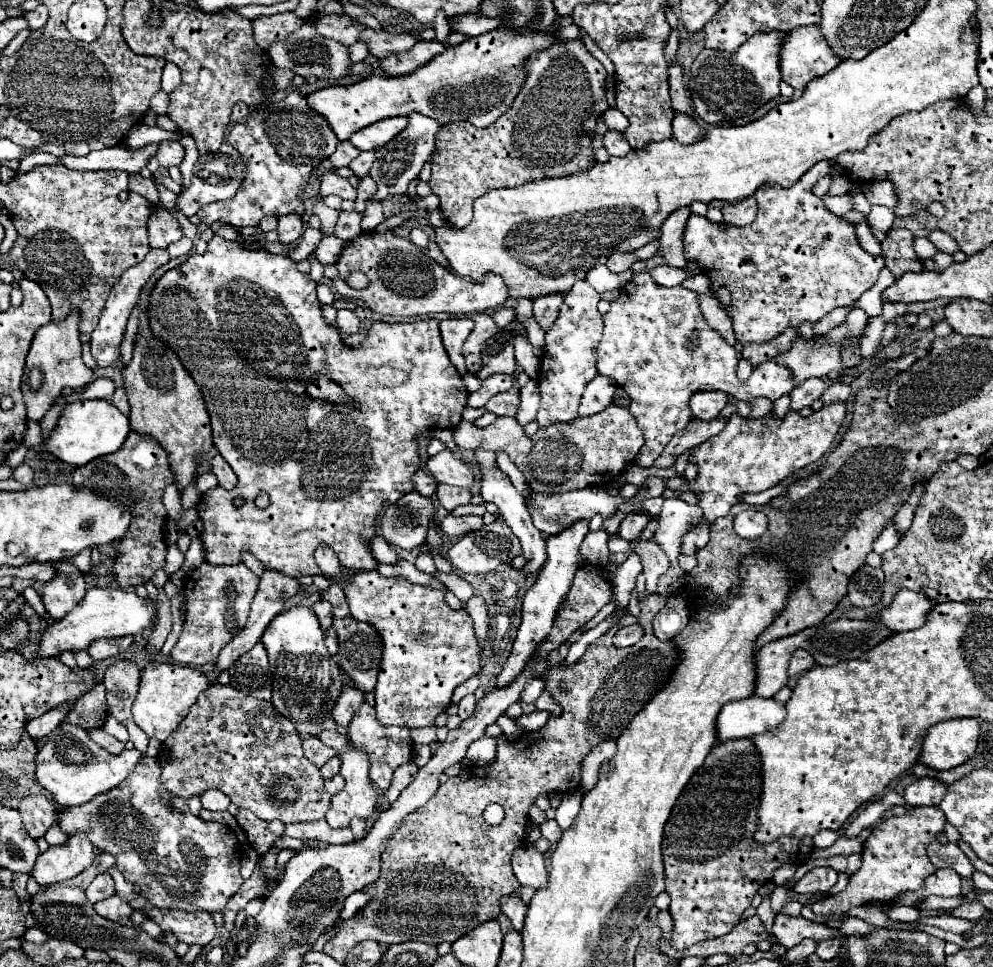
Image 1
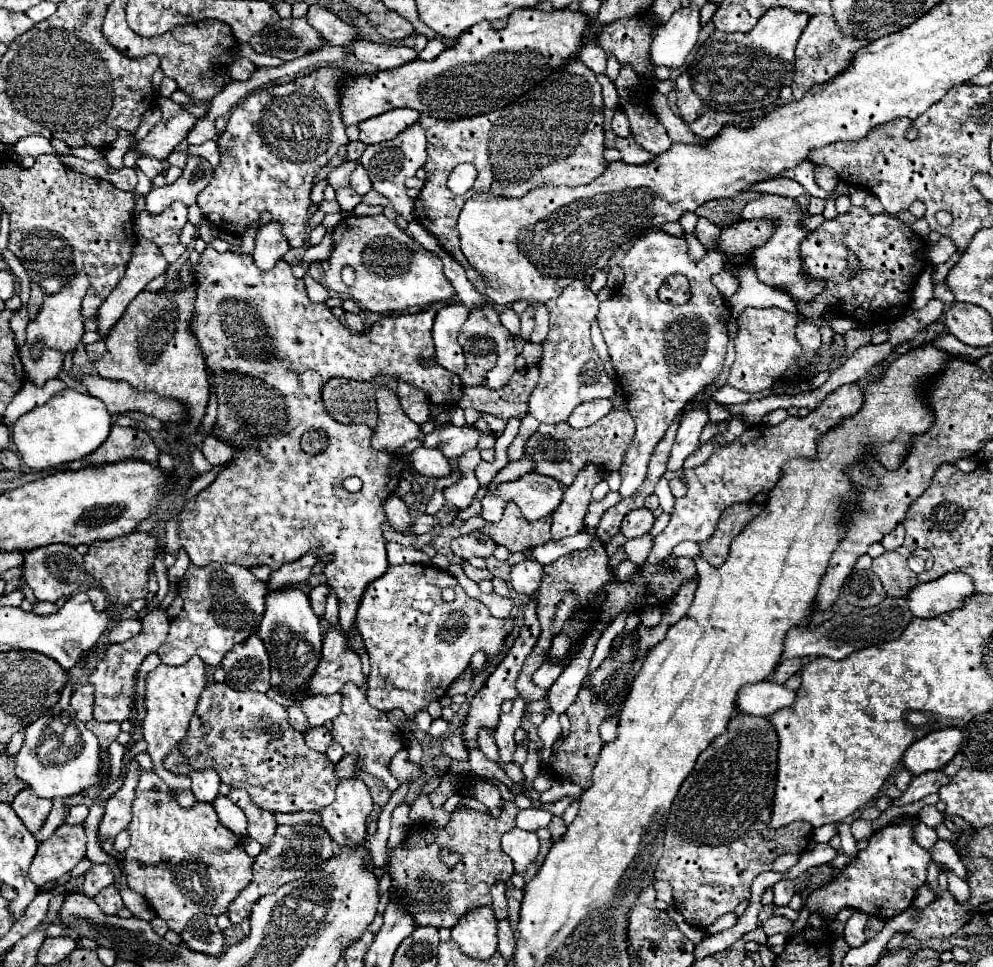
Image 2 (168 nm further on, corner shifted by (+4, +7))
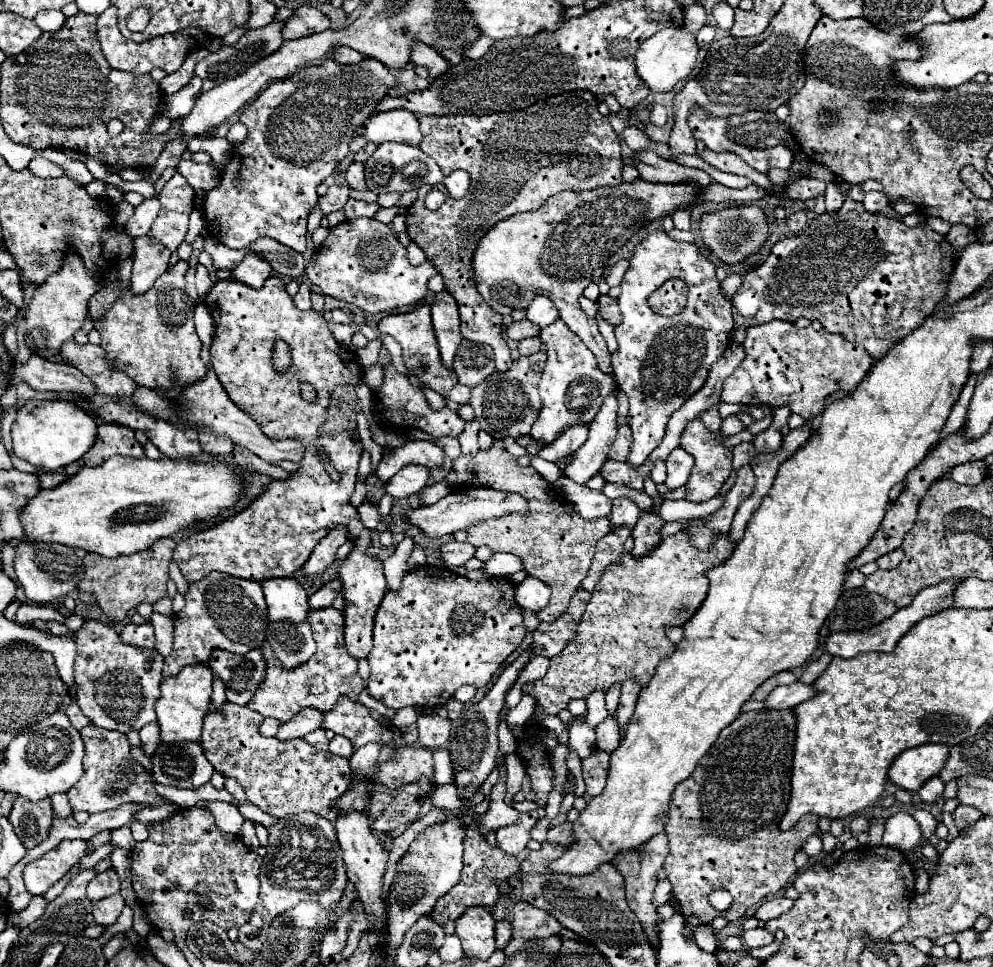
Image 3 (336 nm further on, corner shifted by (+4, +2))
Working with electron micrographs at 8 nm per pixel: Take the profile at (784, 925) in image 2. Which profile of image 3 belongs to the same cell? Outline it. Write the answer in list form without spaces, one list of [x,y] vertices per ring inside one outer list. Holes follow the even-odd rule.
[[[755,927],[755,929],[749,929],[743,933],[745,937],[745,945],[749,949],[755,949],[755,947],[763,947],[763,945],[769,945],[773,941],[773,933],[769,933],[765,927]]]

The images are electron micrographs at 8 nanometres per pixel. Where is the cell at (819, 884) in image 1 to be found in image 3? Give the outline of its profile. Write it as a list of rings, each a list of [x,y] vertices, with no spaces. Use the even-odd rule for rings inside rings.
[[[771,897],[771,899],[767,899],[757,909],[755,917],[761,919],[761,921],[769,921],[769,919],[775,919],[775,917],[787,913],[791,907],[793,907],[793,899],[787,899],[787,897]]]

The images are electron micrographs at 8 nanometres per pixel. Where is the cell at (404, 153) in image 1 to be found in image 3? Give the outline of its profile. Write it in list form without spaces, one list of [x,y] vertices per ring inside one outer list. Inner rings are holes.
[[[383,143],[365,163],[365,181],[369,191],[373,193],[391,193],[391,191],[405,193],[411,189],[419,189],[425,183],[433,183],[433,185],[441,183],[443,173],[439,165],[431,157],[427,157],[419,147],[405,143]]]

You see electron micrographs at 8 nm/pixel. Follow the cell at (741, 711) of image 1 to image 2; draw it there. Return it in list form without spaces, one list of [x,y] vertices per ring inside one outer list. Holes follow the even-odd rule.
[[[771,680],[747,684],[739,690],[737,710],[753,716],[771,716],[795,702],[795,690],[789,690]]]

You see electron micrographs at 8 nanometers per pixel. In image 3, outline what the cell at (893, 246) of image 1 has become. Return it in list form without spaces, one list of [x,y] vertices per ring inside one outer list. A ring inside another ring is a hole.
[[[845,195],[843,205],[857,205],[857,209],[845,211],[841,221],[839,211],[819,215],[801,235],[775,243],[761,267],[747,271],[739,293],[731,299],[735,327],[753,327],[755,323],[769,323],[771,319],[817,319],[823,329],[843,335],[877,359],[933,313],[933,307],[943,299],[951,271],[955,269],[955,251],[945,235],[931,231],[927,225],[907,227],[899,219],[873,215],[863,209],[863,203],[855,203],[849,195]]]

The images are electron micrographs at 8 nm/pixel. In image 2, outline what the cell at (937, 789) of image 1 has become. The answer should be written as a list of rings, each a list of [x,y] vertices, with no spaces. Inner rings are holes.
[[[923,772],[919,776],[913,776],[907,792],[899,800],[901,800],[901,804],[917,802],[917,800],[921,800],[927,794],[937,792],[947,782],[949,782],[949,776],[945,776],[943,772]]]

